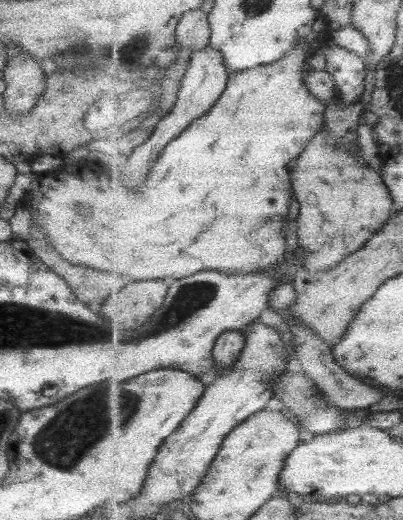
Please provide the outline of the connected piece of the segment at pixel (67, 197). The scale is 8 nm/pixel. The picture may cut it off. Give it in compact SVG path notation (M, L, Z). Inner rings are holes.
M300 43L296 45L296 50L292 50L292 54L288 54L288 58L282 58L280 62L276 62L276 64L272 64L272 66L258 66L258 68L252 68L252 70L239 70L238 72L230 71L229 72L229 81L226 87L226 90L222 93L222 96L219 98L219 101L215 104L214 107L211 108L210 112L203 114L198 120L194 121L182 134L179 134L172 142L168 143L168 146L164 147L164 150L160 153L160 158L156 160L156 164L154 164L154 168L152 168L152 172L148 174L148 180L146 180L146 184L144 186L140 186L138 188L138 192L122 192L122 190L106 190L106 192L92 192L92 188L88 186L88 182L83 182L82 184L86 184L84 188L80 186L80 180L78 178L74 178L74 175L64 175L60 178L51 177L50 174L35 176L31 179L30 187L28 189L28 192L24 194L24 197L19 200L19 203L21 204L21 207L27 210L30 213L31 216L31 222L30 224L38 225L39 229L45 234L46 240L49 242L50 245L54 246L56 248L56 252L64 260L68 260L68 262L72 262L72 264L82 264L82 266L87 266L91 269L101 270L105 273L112 273L112 274L126 274L126 276L132 276L128 282L132 282L132 280L150 280L150 278L168 278L168 276L172 276L172 278L176 279L183 279L187 276L190 276L191 274L196 274L199 272L204 272L205 270L217 270L220 272L223 272L224 274L229 275L235 275L235 274L244 274L246 273L271 273L272 271L275 272L275 275L279 276L279 280L277 280L277 283L279 286L277 286L272 291L271 296L271 307L274 308L275 312L277 314L280 314L282 318L290 319L291 320L291 330L295 334L295 346L294 346L294 352L296 359L299 361L299 364L301 365L301 368L303 369L303 375L309 380L312 381L323 393L323 397L326 398L326 402L330 402L332 406L338 408L338 410L348 410L348 412L354 412L356 410L360 409L368 409L372 404L376 404L377 402L380 402L382 398L386 397L386 394L382 394L382 391L380 389L376 389L372 387L372 385L368 385L367 381L360 380L360 378L353 377L351 374L348 374L346 372L346 369L344 367L341 367L335 359L334 353L333 353L333 347L328 344L313 328L310 328L305 322L301 322L301 320L297 320L297 318L293 318L291 314L289 314L289 310L291 309L292 305L295 305L296 299L297 299L297 292L295 289L294 282L292 280L292 275L285 274L283 272L283 262L287 260L287 254L286 254L286 238L284 238L284 232L282 231L282 228L285 226L285 220L287 220L286 216L288 216L288 212L290 212L290 202L292 202L292 194L294 193L293 186L291 185L291 171L288 172L288 164L294 160L294 158L298 158L302 152L304 152L304 148L308 146L308 142L320 132L320 130L323 129L324 123L325 123L325 113L327 110L327 103L321 100L318 100L308 88L306 88L306 84L304 84L304 78L308 76L308 72L310 70L313 70L313 68L310 68L310 64L306 62L306 44ZM82 202L82 206L88 206L90 208L90 216L88 218L80 218L78 214L76 214L77 210L74 210L78 204Z

